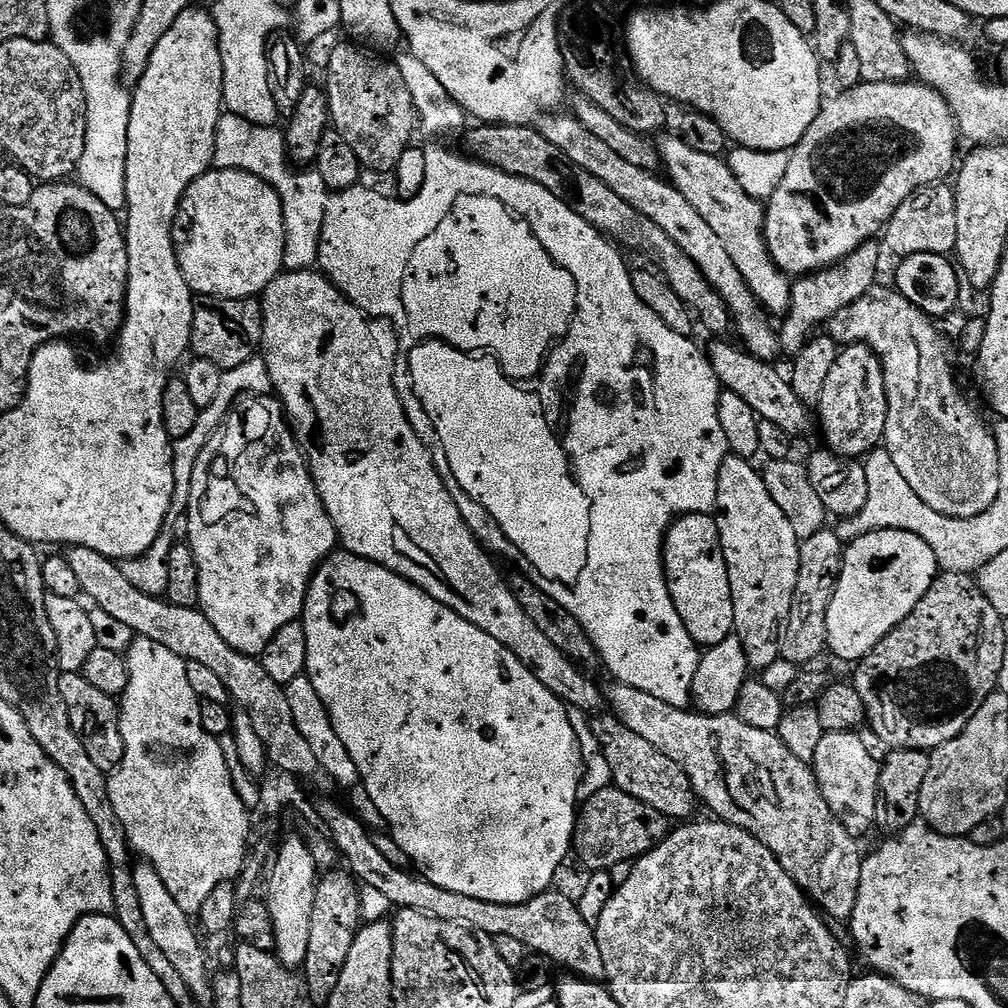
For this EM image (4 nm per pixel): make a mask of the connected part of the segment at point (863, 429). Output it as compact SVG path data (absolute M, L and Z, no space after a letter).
M849 344L839 353L827 375L826 386L823 387L822 398L818 407L818 428L824 431L824 440L829 449L841 458L863 458L883 441L886 430L886 414L888 399L884 385L884 371L880 360L865 344Z

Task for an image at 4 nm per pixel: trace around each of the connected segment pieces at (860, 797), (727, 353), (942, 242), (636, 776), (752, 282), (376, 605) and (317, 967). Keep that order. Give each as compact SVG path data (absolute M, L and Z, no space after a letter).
M825 732L822 742L818 742L818 750L814 750L810 767L822 790L822 798L826 798L826 806L830 806L834 818L851 836L863 838L868 831L871 833L880 797L880 764L872 757L871 750L864 745L860 734Z
M724 338L713 340L716 341L706 348L706 355L723 391L738 394L738 398L747 402L756 416L766 422L774 423L791 438L804 436L811 428L814 428L813 417L812 420L808 417L810 408L798 400L785 373L776 372L775 363L760 360L735 343L727 344Z
M947 183L927 184L920 188L890 218L884 227L882 244L896 255L896 258L913 256L914 254L938 254L948 256L955 253L958 242L958 210L956 209L956 193Z
M611 714L595 717L592 720L592 729L602 746L616 788L650 806L654 812L662 813L667 819L686 820L691 817L689 815L694 806L697 807L698 801L685 771L673 759L656 750L646 738L639 737L634 730L627 729Z
M675 134L661 135L659 140L660 163L663 171L668 171L667 179L679 190L682 198L686 198L686 202L690 202L690 206L694 206L694 210L698 210L698 214L702 214L702 219L714 229L714 234L718 234L718 238L722 238L722 246L726 246L726 254L730 254L734 266L738 266L738 274L742 274L746 286L755 294L756 301L759 302L761 308L773 317L777 316L776 318L787 316L788 307L792 301L793 281L787 272L782 271L772 261L772 255L768 252L768 243L764 241L765 205L757 197L751 196L747 188L743 188L734 178L727 159L701 154L700 151L686 146L686 142L682 142L680 137Z
M337 551L317 568L306 594L302 623L306 636L306 675L310 678L310 682L314 682L314 690L318 690L318 694L330 714L334 730L338 730L338 736L342 738L346 750L350 750L350 758L354 758L354 766L358 766L363 795L368 796L371 807L376 808L377 814L388 823L386 832L392 836L393 840L398 842L398 846L407 854L409 861L413 865L417 864L420 867L418 869L419 875L425 880L434 882L434 886L442 886L442 890L454 890L454 894L466 894L466 898L478 898L482 902L490 902L491 904L530 904L538 894L549 891L553 887L552 879L555 878L556 871L563 866L564 859L570 856L574 848L578 805L582 800L580 783L584 777L584 763L580 753L580 743L574 734L574 726L568 717L569 709L563 702L554 694L550 694L550 690L546 690L546 686L542 686L542 682L538 682L538 678L534 678L532 671L515 654L510 650L506 650L506 646L502 646L502 642L498 642L498 638L490 638L490 634L486 634L486 630L478 630L478 626L466 622L466 618L454 614L454 610L450 610L446 606L442 606L442 602L430 598L430 594L426 594L406 578L396 576L390 570L382 567L381 564L363 560L361 556L353 556L351 552Z
M336 870L327 871L330 873L326 876L321 875L316 885L314 914L310 914L310 946L302 965L306 996L320 1006L327 1005L330 994L334 994L334 986L338 986L340 971L342 966L346 966L350 946L354 946L357 929L362 924L361 885L347 870L332 871Z

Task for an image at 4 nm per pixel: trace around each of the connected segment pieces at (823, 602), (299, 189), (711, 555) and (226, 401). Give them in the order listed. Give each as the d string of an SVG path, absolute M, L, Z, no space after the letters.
M832 530L814 534L801 543L798 586L794 590L794 602L782 633L782 656L792 664L808 666L813 663L811 660L815 656L825 655L828 643L826 610L830 606L830 598L836 591L836 583L842 579L845 547Z
M231 114L220 117L220 131L216 134L217 169L233 168L249 172L266 182L282 198L286 222L286 254L284 266L290 272L307 272L317 267L322 242L322 224L326 218L326 202L329 198L326 182L318 170L297 170L289 155L288 142L279 127L258 126Z
M695 512L672 521L664 536L664 577L668 593L697 646L710 649L734 632L734 598L716 517Z
M254 358L250 362L242 362L242 366L234 366L222 371L222 386L218 390L213 404L200 410L197 422L194 424L194 430L172 445L172 460L176 463L176 485L174 486L171 511L173 517L187 517L188 503L194 482L194 466L198 466L198 458L202 458L202 450L206 450L210 438L214 438L214 434L223 428L224 419L232 411L236 401L242 396L270 396L273 395L273 392L270 370L262 358Z

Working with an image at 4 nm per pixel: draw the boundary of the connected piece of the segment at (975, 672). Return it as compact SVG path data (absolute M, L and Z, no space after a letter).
M941 571L937 575L930 590L926 590L922 602L918 602L918 606L914 606L914 610L908 617L894 630L890 630L890 634L886 634L886 638L882 638L882 642L878 642L878 646L874 646L870 655L855 665L854 686L858 690L858 698L862 698L864 703L867 727L872 727L873 734L885 744L885 749L909 748L910 750L931 753L932 749L958 738L958 734L962 734L962 730L966 730L970 718L974 718L974 714L978 714L978 706L982 706L982 702L986 702L986 698L990 698L990 694L997 691L999 674L1002 671L1003 654L1005 653L1005 635L1003 634L1005 621L1005 617L1000 616L998 610L994 610L994 606L990 606L986 594L982 594L979 583L969 573Z

